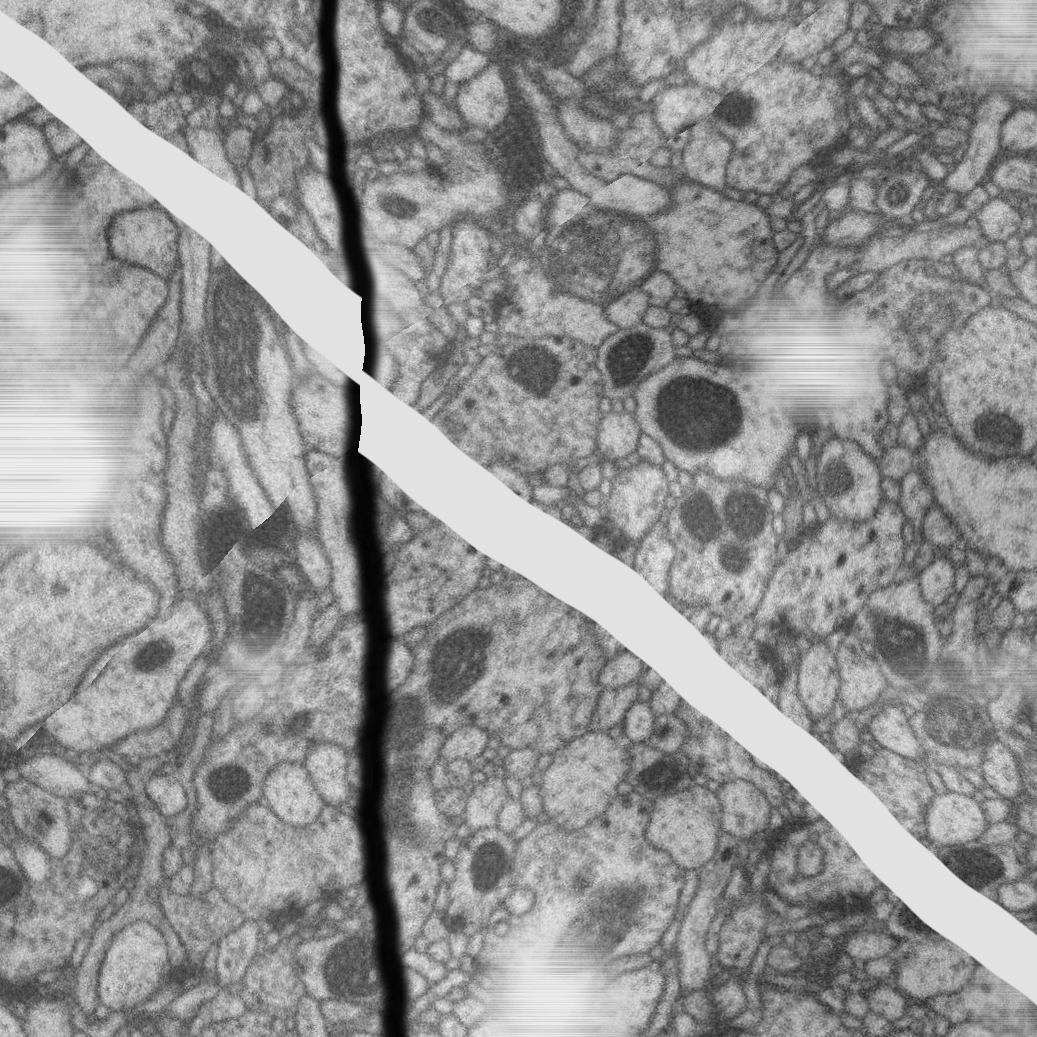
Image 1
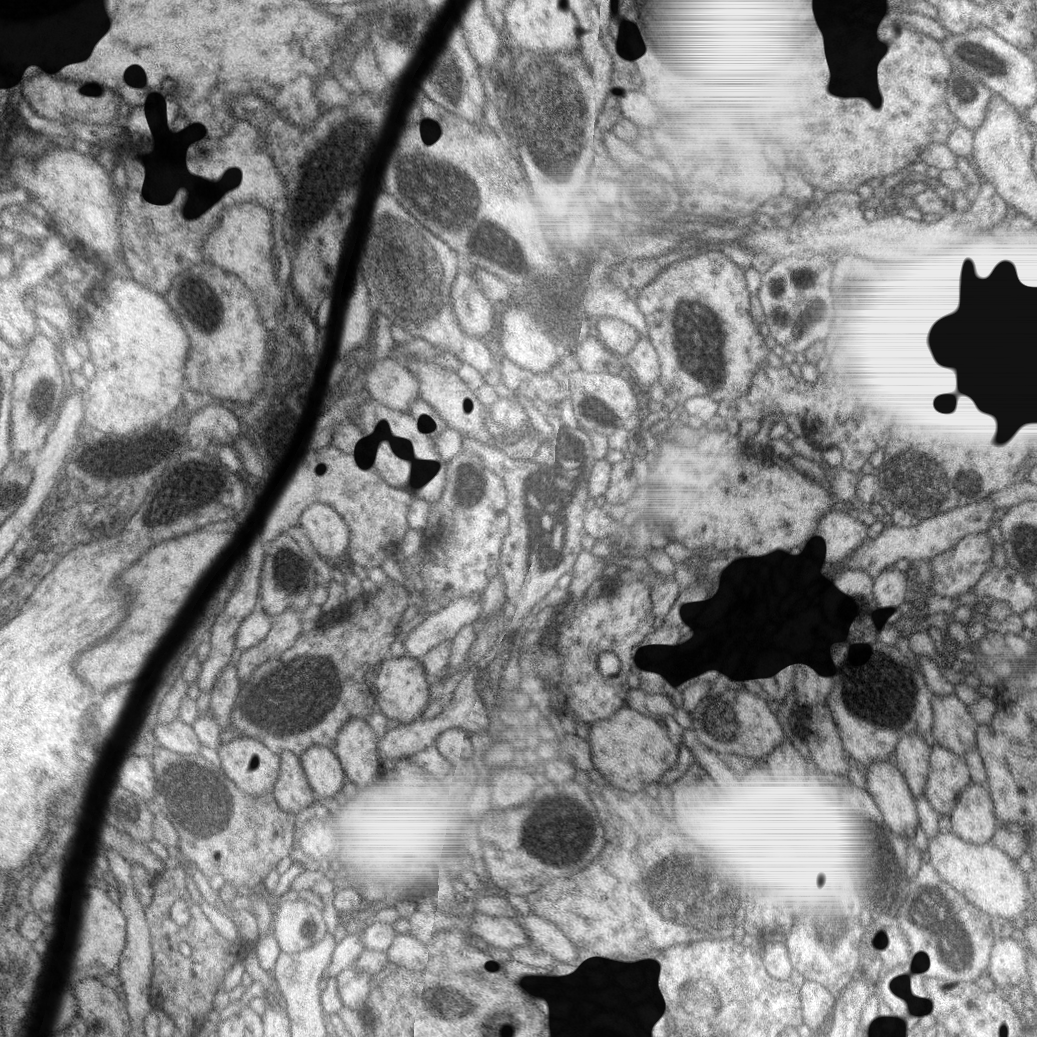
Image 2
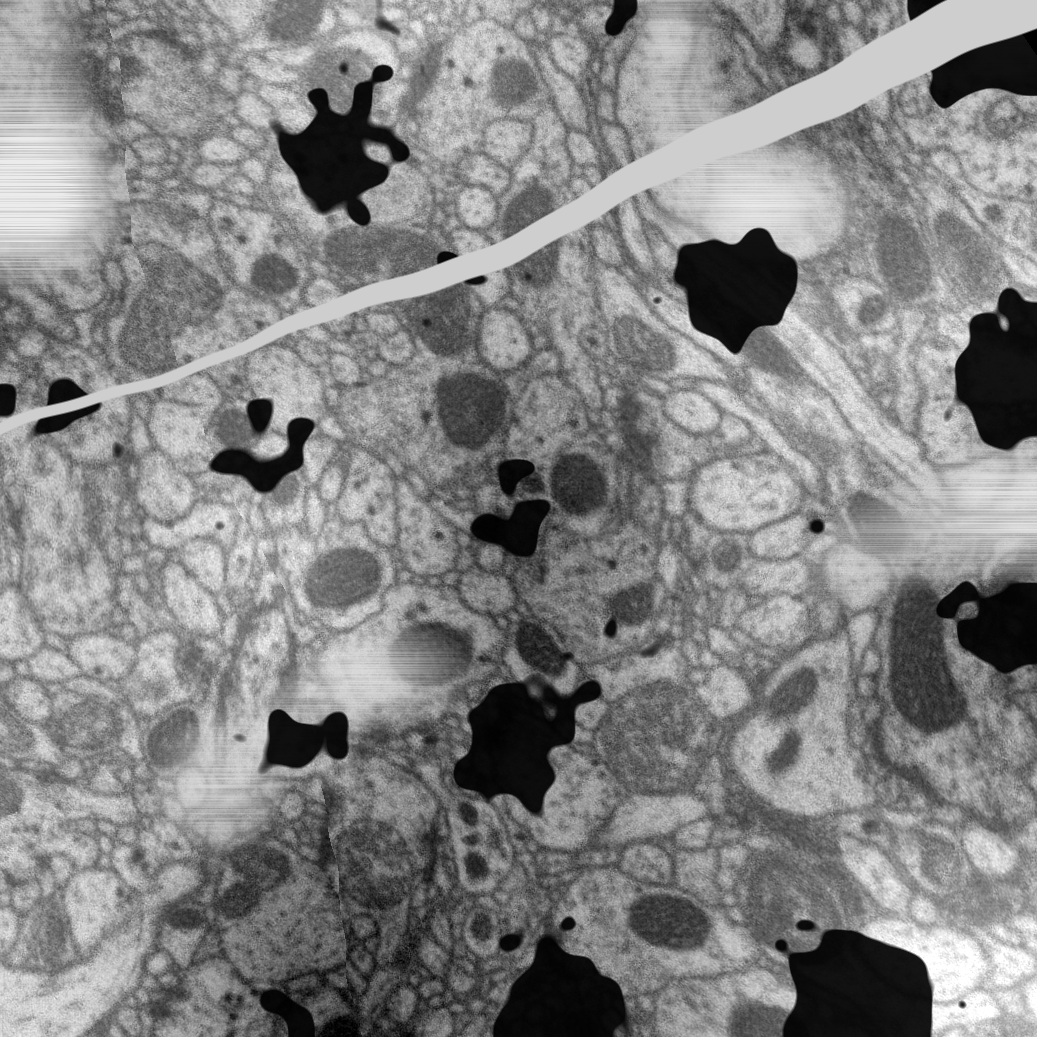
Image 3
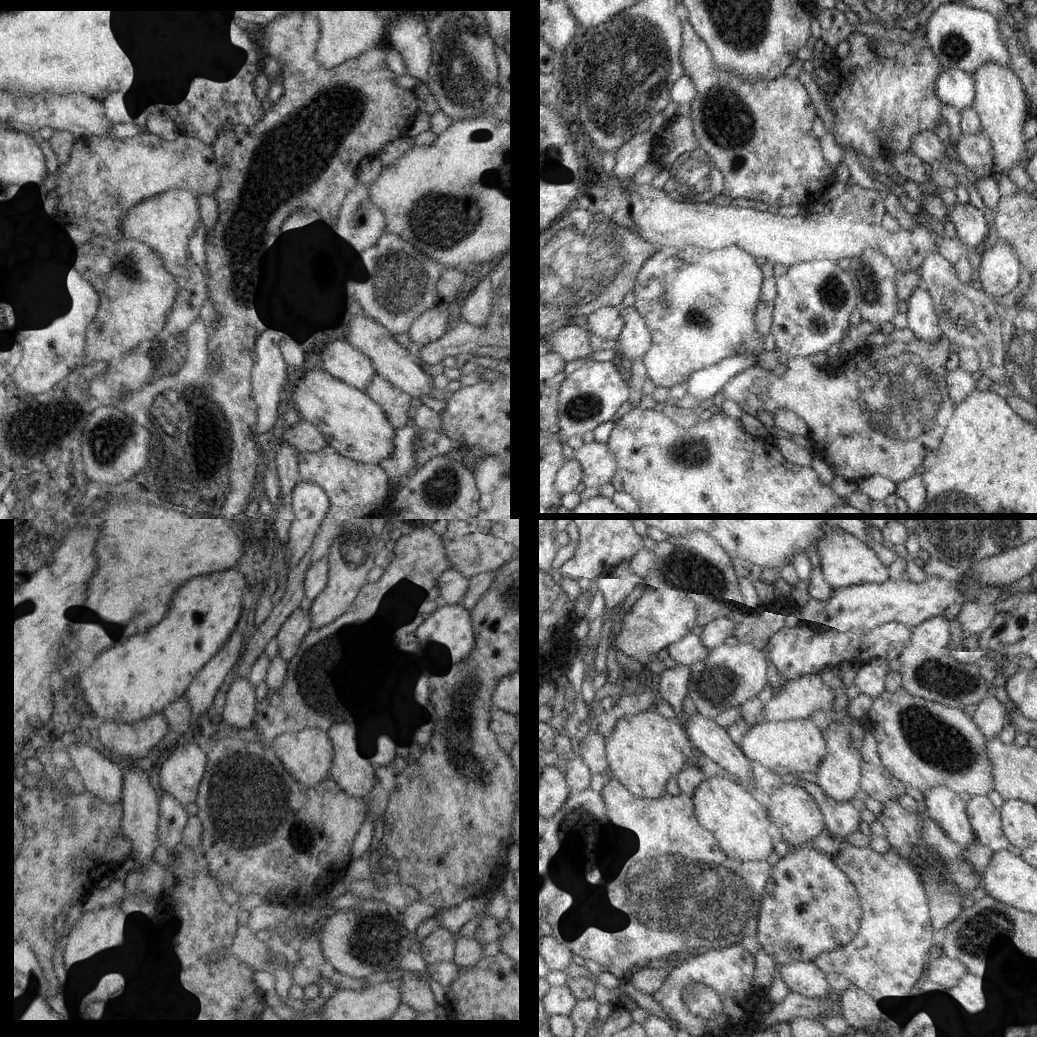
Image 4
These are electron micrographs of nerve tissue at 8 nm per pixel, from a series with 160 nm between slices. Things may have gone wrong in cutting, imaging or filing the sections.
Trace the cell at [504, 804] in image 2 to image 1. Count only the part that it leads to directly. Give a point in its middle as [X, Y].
[485, 801]

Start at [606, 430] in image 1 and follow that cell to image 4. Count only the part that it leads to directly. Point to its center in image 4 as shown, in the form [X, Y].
[598, 462]

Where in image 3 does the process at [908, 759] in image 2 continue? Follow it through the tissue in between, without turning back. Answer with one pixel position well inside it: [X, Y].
[46, 665]

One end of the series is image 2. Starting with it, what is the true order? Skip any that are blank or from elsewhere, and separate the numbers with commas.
2, 4, 3, 1

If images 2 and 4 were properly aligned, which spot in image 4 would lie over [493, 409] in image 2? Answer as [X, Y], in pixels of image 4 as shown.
[467, 395]

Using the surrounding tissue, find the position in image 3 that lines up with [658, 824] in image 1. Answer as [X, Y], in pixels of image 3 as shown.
[201, 383]

